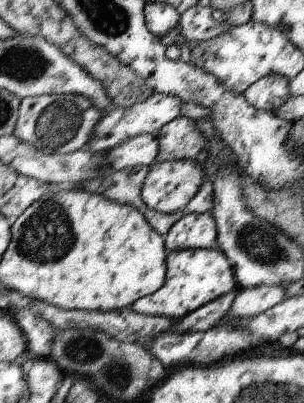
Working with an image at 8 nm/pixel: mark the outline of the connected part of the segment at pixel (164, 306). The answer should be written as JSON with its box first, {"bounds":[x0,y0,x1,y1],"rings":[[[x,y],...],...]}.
{"bounds":[131,248,238,320],"rings":[[[218,248],[171,251],[166,258],[166,279],[163,286],[153,294],[136,300],[131,308],[139,314],[179,320],[235,289],[238,289],[238,285],[234,270],[225,253]]]}

